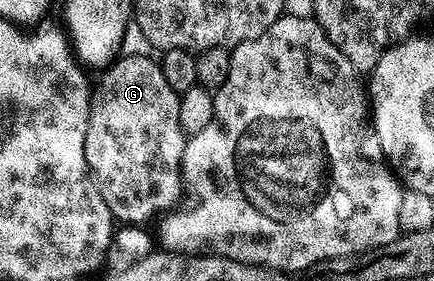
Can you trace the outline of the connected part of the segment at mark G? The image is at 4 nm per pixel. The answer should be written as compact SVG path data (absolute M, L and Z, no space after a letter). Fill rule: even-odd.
M126 55L119 59L101 72L102 80L99 83L97 80L93 88L84 153L100 197L104 197L104 205L108 205L115 220L122 225L146 225L153 215L179 206L178 198L184 195L180 168L188 137L180 125L179 92L164 81L161 62L146 55Z

